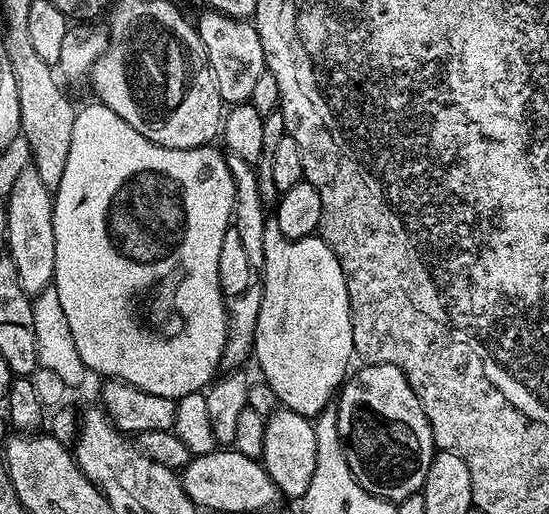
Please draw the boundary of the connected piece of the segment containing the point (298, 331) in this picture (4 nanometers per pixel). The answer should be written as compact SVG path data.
M270 220L266 223L266 231L262 239L264 240L264 264L260 271L262 291L260 291L260 312L256 316L256 332L254 333L252 358L253 361L258 361L258 366L262 369L262 374L260 374L261 381L267 382L270 385L279 403L287 410L314 420L335 401L336 395L342 389L342 383L346 381L348 371L351 369L350 357L353 359L356 354L354 351L355 343L352 340L352 316L350 315L350 296L348 294L350 283L342 271L341 260L334 255L334 248L327 244L325 237L289 238L288 236L284 236L284 232L278 230L277 221Z

